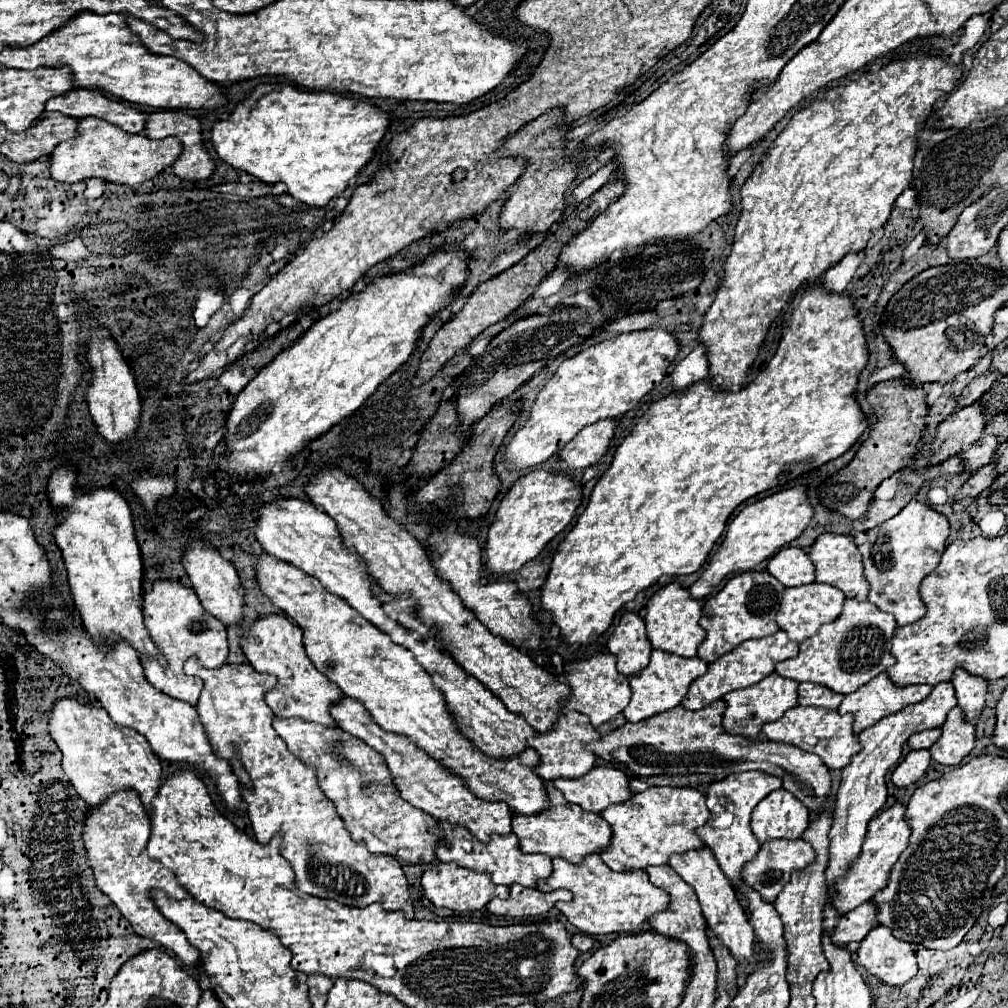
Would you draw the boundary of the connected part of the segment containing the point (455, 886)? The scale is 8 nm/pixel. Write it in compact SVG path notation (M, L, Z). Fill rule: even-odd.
M438 863L422 875L422 887L426 891L426 897L436 907L446 907L452 911L478 911L482 909L490 899L496 897L496 885L486 873L478 873L466 867L460 867L458 863Z

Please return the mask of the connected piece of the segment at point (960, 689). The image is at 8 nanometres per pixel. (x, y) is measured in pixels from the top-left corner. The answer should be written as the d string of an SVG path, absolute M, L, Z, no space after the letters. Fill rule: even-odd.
M956 669L952 675L952 685L956 689L958 707L964 709L966 721L976 723L986 701L986 681L982 677L966 673L964 669Z

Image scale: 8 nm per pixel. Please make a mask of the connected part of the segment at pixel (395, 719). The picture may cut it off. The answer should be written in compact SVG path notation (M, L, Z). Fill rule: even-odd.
M264 555L256 561L256 573L262 593L304 631L304 647L314 667L338 685L346 697L360 701L378 727L410 739L450 773L458 775L484 801L502 801L512 813L520 815L538 815L548 809L546 783L534 771L540 765L540 755L532 747L510 759L486 757L456 731L442 693L408 649L396 645L342 597L330 595L314 577L308 577L298 567Z

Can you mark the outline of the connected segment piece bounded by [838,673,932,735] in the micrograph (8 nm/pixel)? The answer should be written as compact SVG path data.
M880 673L878 677L874 677L870 683L862 685L858 691L850 693L844 697L842 705L838 707L838 713L852 713L854 715L854 735L860 735L864 729L872 727L874 723L878 723L882 717L894 713L894 711L900 711L908 705L914 705L914 703L920 703L924 701L928 695L930 695L932 687L930 685L910 685L910 687L896 687L886 673Z

